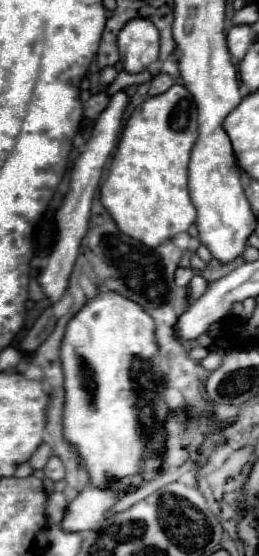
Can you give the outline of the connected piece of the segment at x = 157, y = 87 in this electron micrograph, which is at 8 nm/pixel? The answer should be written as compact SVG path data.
M157 74L153 80L151 80L151 88L149 88L149 96L157 96L157 94L163 94L167 92L171 86L175 84L175 80L169 76L169 74Z

